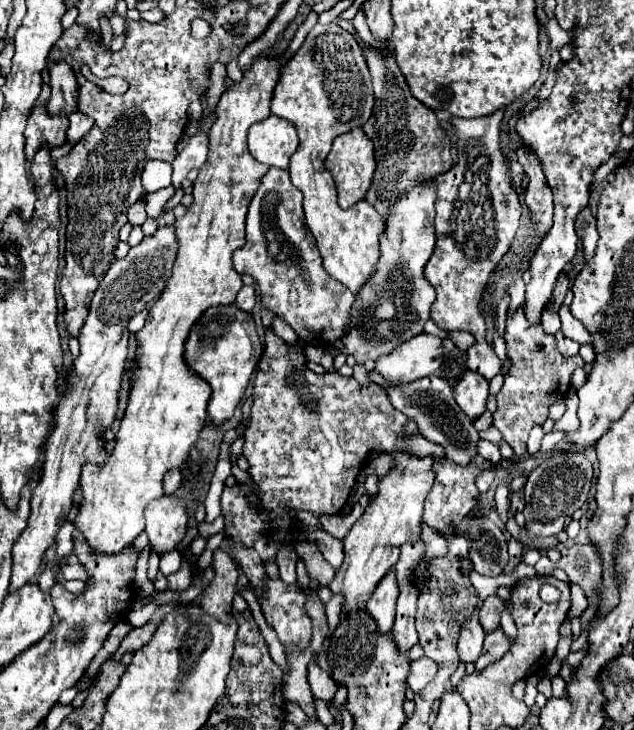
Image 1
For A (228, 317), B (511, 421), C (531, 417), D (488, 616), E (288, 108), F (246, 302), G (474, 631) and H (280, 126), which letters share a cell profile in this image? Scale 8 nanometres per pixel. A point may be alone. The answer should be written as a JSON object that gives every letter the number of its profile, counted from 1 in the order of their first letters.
{"A":1,"B":2,"C":2,"D":3,"E":4,"F":5,"G":6,"H":7}

